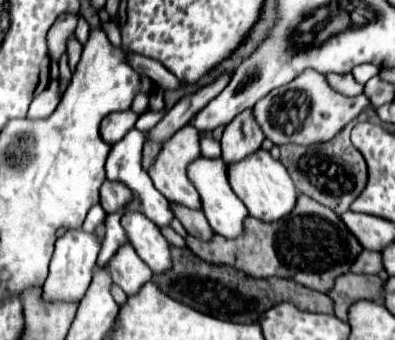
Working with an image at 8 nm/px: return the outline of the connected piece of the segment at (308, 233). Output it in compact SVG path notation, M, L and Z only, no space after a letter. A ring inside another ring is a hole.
M299 194L297 206L291 216L297 218L281 218L271 224L249 216L245 220L245 234L241 238L227 240L223 236L213 236L211 242L203 242L199 238L189 236L187 246L205 262L227 264L243 270L253 278L291 278L317 292L329 292L333 288L333 282L341 274L347 274L351 270L363 246L347 230L337 212L329 210L327 206L321 206L305 194Z

